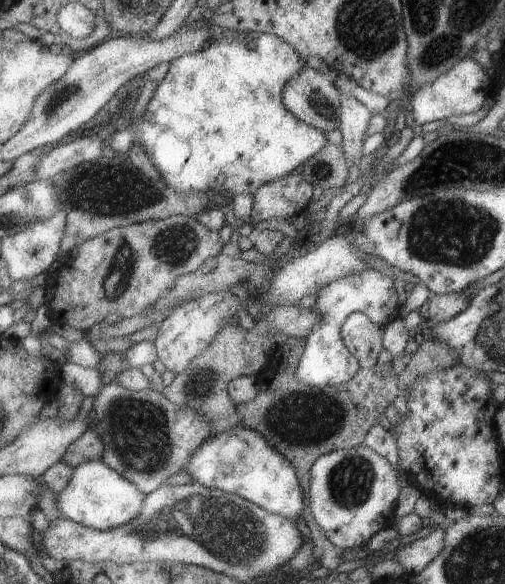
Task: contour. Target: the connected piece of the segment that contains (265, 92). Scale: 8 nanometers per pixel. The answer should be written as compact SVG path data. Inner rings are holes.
M209 24L206 29L207 38L202 49L182 53L170 61L142 117L122 129L118 127L119 119L115 119L114 133L103 140L103 145L108 153L119 155L125 154L132 143L142 143L142 149L156 167L159 177L176 193L218 191L231 197L253 194L263 183L297 171L326 143L323 131L298 121L284 109L280 97L284 85L305 67L305 58L300 57L289 43L272 34L222 29Z

